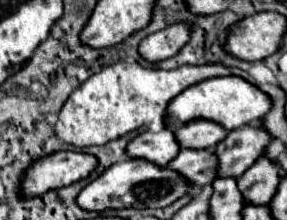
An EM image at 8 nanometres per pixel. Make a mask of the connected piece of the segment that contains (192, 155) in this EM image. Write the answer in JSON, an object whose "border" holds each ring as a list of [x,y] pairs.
{"border":[[[183,148],[179,156],[169,162],[169,168],[185,176],[195,188],[203,188],[217,178],[217,156],[213,156],[213,148]]]}

